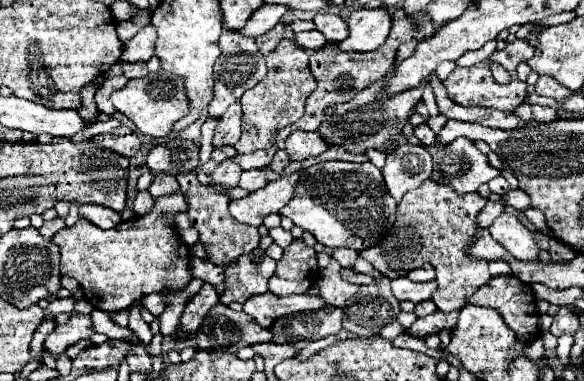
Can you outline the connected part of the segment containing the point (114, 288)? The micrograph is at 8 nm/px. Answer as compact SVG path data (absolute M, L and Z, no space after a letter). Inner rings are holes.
M175 192L155 200L151 214L121 222L117 228L101 230L89 220L79 218L75 226L61 228L53 240L61 248L61 274L79 282L85 298L99 310L117 312L133 306L141 296L159 292L169 304L169 292L189 284L191 254L187 244L171 226L173 214L187 210L185 196Z

